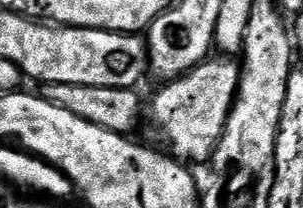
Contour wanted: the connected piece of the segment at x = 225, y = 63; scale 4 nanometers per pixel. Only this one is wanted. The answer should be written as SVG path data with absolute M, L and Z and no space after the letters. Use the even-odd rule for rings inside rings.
M217 55L206 59L175 81L162 84L153 97L153 121L170 141L168 152L182 163L208 162L225 130L229 112L237 99L241 65L232 56Z

